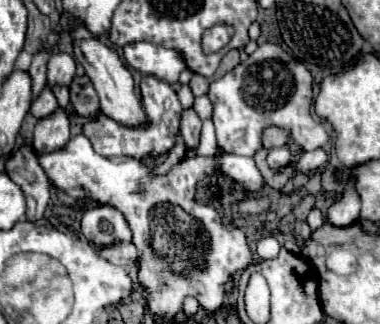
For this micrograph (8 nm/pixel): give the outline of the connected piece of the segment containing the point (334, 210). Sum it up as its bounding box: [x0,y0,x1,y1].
[327,180,359,226]

